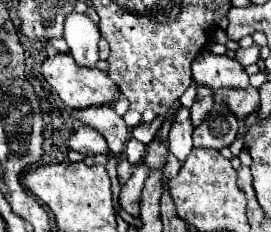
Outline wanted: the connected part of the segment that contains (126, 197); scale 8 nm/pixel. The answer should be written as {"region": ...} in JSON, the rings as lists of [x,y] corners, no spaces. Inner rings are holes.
{"region":[[[139,164],[133,172],[133,176],[127,180],[127,184],[121,188],[121,196],[119,196],[119,204],[125,212],[129,212],[131,216],[139,216],[139,206],[141,206],[141,192],[145,188],[145,180],[149,178],[151,170],[147,164]]]}

